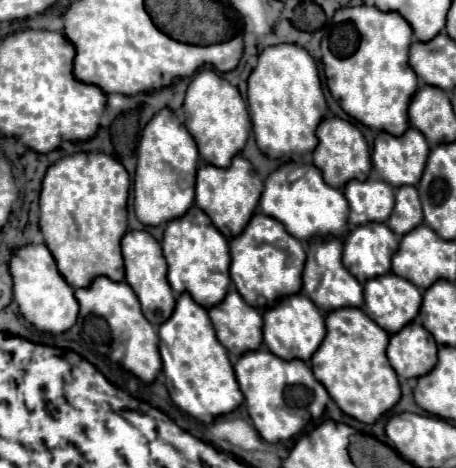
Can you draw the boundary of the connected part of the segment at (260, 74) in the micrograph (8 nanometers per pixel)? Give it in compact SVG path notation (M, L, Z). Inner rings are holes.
M276 44L276 46L264 48L258 56L256 68L248 78L248 108L250 108L256 144L266 156L280 158L282 154L302 154L302 152L314 150L318 144L316 126L320 124L326 112L326 100L324 100L314 58L302 46L296 46L296 44Z

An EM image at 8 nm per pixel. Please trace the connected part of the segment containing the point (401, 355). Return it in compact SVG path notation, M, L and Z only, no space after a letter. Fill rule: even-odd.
M412 322L412 324L406 324L400 332L396 332L396 336L390 336L388 360L390 360L390 366L396 370L398 376L418 378L418 376L428 374L434 368L436 350L438 350L438 344L432 340L432 334L420 322Z

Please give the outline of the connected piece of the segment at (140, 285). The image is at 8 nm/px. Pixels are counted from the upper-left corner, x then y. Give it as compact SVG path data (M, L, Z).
M128 230L122 238L122 256L124 256L124 268L126 268L126 282L136 292L142 312L148 318L148 322L158 328L162 322L166 322L174 310L174 292L166 280L166 260L160 252L160 244L154 240L154 236L146 230Z

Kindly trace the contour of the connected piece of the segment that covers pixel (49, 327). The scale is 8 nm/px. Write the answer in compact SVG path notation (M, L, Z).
M24 244L12 252L10 276L14 280L14 300L22 316L32 322L38 330L50 334L66 332L78 318L78 300L74 298L74 288L62 278L56 262L46 244Z

